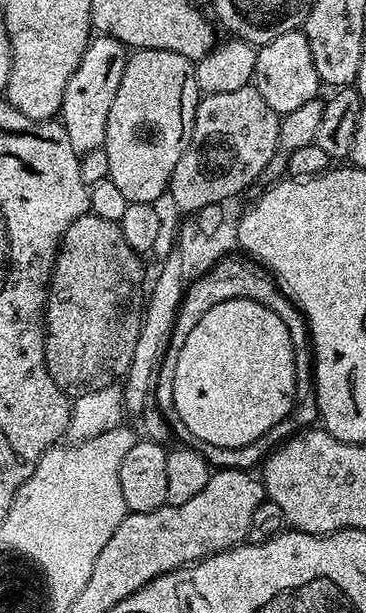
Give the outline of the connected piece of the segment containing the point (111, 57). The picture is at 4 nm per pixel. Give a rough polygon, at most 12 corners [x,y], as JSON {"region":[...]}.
{"region":[[94,37],[59,121],[79,156],[105,145],[127,47]]}

